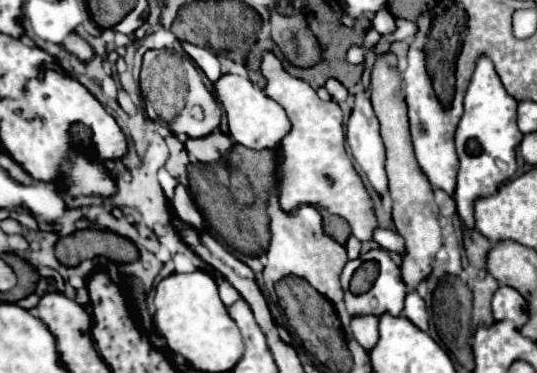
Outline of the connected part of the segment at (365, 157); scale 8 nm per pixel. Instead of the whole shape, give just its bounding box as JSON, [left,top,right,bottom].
[346,93,388,197]

